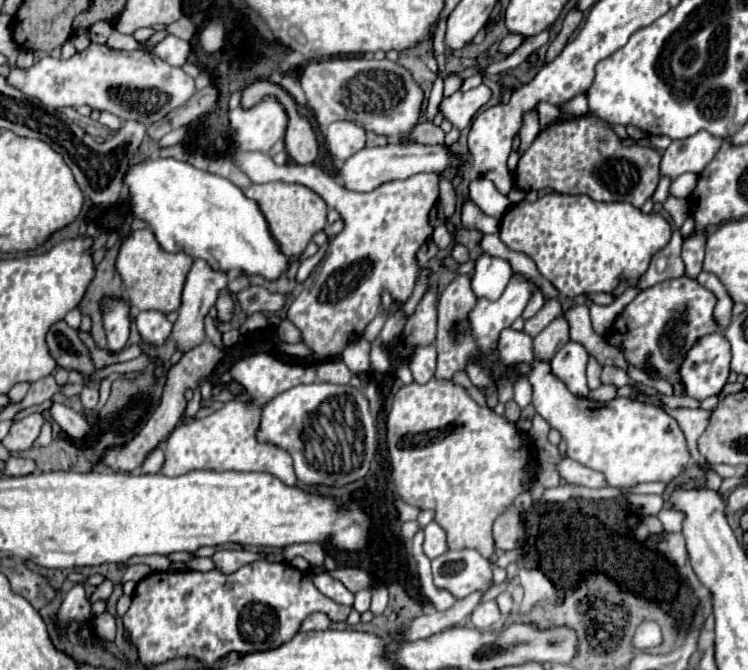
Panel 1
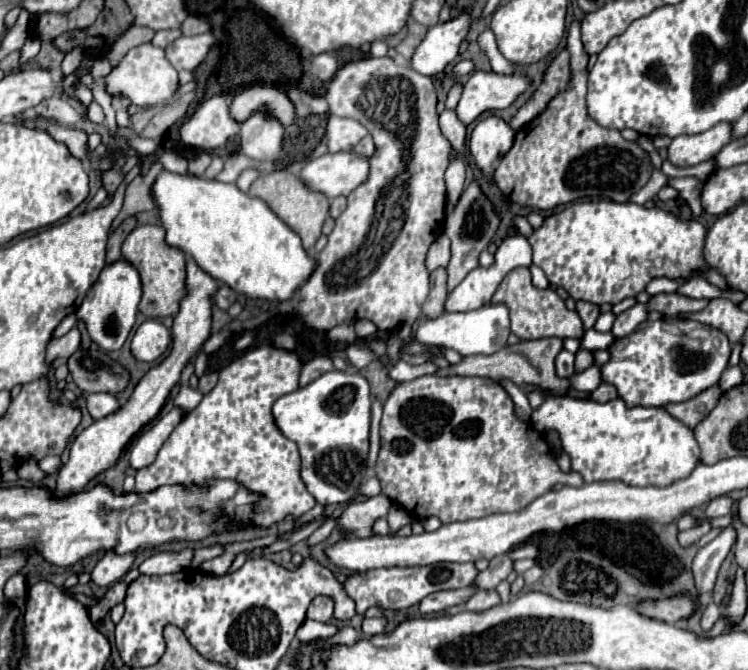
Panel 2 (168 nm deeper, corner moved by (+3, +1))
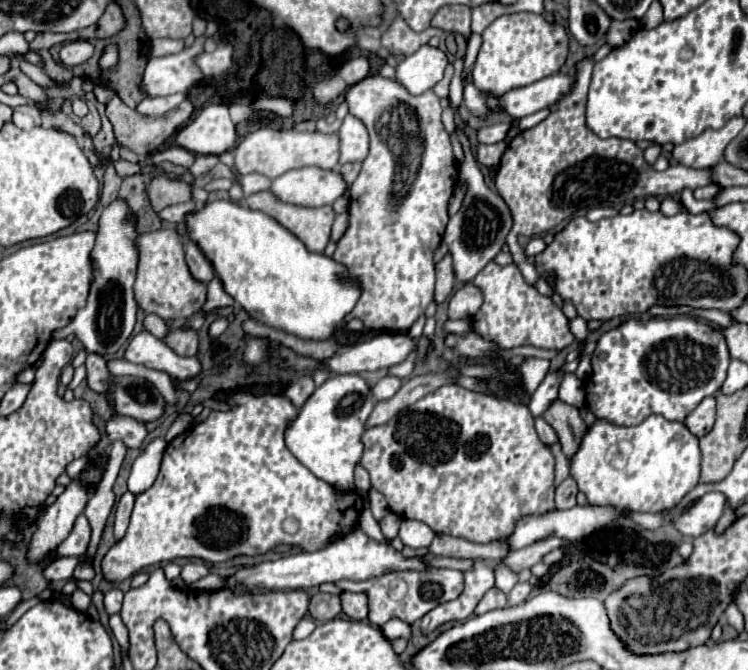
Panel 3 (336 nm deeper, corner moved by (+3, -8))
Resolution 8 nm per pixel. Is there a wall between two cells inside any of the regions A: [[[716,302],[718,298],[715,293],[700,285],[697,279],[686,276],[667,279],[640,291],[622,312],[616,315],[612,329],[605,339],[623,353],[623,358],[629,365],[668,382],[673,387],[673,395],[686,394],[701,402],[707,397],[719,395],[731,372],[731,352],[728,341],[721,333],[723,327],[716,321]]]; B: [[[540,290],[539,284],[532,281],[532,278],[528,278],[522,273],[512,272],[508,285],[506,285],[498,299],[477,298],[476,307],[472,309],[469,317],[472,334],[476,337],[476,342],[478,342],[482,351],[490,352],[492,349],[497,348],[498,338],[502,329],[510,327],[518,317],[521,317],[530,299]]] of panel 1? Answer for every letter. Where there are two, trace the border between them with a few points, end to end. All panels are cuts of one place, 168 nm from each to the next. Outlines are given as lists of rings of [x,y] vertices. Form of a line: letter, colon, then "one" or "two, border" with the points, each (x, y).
A: two, border (720, 332), (712, 332), (702, 336), (687, 351), (678, 372), (685, 393)
B: one

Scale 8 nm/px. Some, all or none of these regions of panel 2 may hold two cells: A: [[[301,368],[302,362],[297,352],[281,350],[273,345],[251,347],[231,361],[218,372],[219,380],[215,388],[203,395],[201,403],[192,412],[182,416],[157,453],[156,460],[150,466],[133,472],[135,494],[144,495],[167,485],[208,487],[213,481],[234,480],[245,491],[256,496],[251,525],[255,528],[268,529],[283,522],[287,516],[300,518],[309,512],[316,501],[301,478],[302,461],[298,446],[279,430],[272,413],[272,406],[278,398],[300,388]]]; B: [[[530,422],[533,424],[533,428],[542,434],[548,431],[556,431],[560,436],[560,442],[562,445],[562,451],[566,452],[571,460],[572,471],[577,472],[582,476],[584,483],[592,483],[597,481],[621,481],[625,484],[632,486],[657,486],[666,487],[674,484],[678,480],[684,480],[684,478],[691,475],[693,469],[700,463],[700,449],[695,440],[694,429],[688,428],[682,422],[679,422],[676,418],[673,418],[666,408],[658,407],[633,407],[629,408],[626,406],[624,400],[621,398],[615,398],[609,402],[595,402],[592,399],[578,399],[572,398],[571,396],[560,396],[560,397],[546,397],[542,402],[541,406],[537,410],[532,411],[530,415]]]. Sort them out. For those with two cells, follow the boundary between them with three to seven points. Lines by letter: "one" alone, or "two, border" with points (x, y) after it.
A: one
B: one

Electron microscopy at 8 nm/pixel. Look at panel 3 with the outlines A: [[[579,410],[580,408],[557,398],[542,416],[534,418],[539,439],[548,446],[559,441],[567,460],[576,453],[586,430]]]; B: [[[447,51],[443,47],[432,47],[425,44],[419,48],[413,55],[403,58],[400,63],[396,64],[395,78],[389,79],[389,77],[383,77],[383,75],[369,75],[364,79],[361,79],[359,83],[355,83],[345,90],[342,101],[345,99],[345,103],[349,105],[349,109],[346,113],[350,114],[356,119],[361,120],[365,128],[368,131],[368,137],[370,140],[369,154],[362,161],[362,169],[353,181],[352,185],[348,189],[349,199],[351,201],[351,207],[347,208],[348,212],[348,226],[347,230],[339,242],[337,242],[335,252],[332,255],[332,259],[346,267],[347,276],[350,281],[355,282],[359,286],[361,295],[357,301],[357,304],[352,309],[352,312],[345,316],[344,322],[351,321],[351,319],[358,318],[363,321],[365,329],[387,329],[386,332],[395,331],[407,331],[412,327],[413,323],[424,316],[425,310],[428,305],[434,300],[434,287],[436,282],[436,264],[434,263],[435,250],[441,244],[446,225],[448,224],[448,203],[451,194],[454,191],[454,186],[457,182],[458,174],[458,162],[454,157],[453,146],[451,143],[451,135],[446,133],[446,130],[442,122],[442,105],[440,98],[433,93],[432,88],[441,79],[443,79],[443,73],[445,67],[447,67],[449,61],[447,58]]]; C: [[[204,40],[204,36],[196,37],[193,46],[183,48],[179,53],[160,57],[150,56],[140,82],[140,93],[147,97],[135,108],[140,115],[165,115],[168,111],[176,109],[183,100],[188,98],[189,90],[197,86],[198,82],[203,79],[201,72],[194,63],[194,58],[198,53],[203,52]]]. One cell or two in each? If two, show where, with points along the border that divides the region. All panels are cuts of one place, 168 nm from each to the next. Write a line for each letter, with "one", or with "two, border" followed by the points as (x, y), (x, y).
A: two, border (542, 416), (554, 430), (558, 440)
B: two, border (394, 78), (414, 95), (425, 90), (431, 90)
C: two, border (188, 92), (179, 91), (163, 96), (147, 97)

